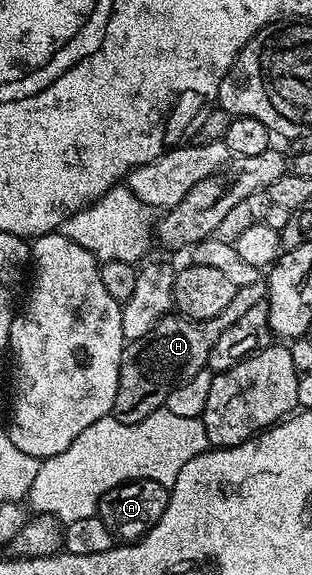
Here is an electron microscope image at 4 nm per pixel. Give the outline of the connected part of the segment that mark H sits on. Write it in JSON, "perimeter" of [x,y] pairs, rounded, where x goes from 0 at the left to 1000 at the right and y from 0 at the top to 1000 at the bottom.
{"perimeter":[[[849,492],[782,497],[756,504],[744,525],[731,525],[724,537],[692,553],[603,557],[580,546],[535,546],[500,558],[474,581],[413,593],[394,603],[385,623],[385,650],[359,722],[385,736],[429,737],[516,711],[545,680],[580,661],[615,657],[615,650],[663,638],[667,616],[679,616],[692,588],[705,588],[705,581],[718,581],[718,574],[731,574],[731,567],[744,567],[756,553],[772,553],[808,532],[843,527],[849,518]]]}

